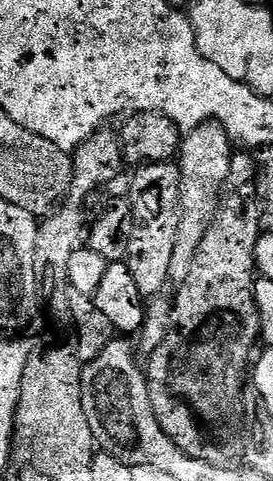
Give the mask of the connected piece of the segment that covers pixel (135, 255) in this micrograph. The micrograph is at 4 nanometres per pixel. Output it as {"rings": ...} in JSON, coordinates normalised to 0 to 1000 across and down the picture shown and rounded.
{"rings":[[[645,337],[524,339],[498,349],[487,383],[473,389],[465,418],[487,430],[487,482],[480,509],[465,509],[458,545],[480,559],[480,576],[495,576],[495,593],[509,593],[509,609],[535,617],[575,617],[604,595],[623,595],[626,534],[641,528],[641,493],[656,486],[663,457],[663,351]]]}

